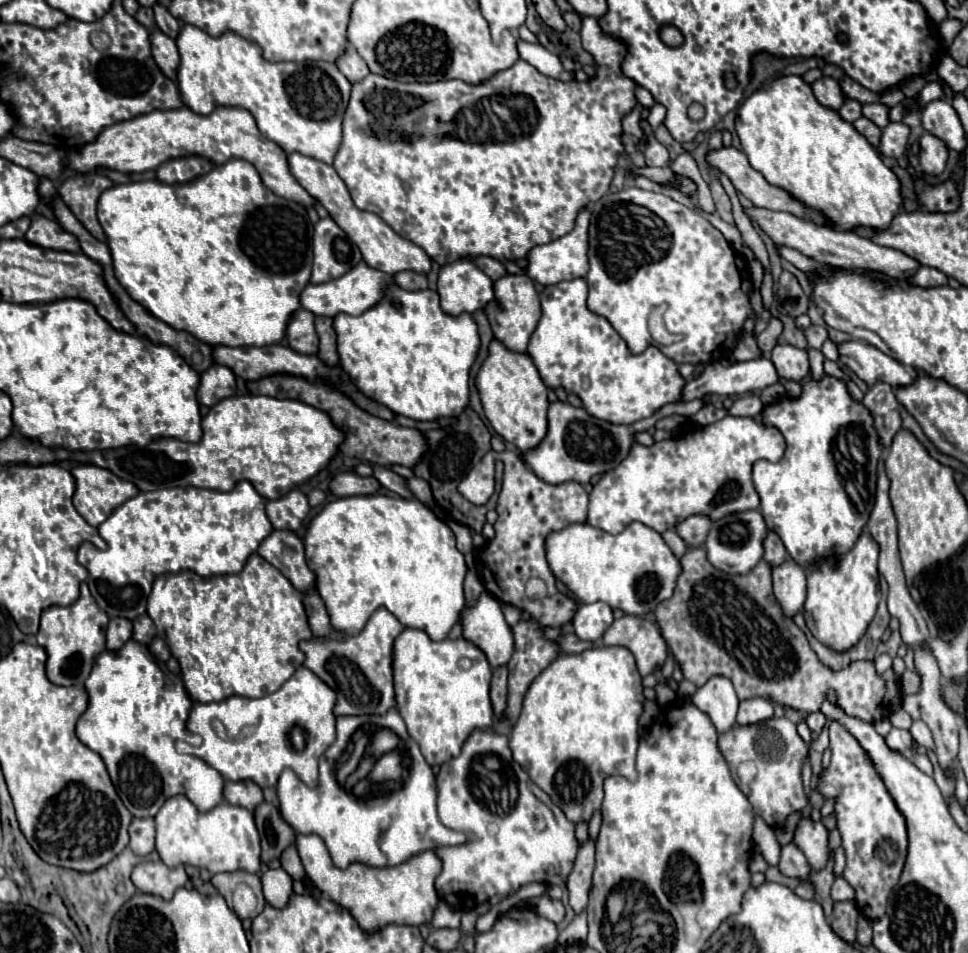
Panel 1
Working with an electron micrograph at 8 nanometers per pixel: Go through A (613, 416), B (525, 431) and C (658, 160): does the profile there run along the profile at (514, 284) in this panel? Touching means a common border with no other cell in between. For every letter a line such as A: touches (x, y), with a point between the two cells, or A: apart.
A: touches (537, 323)
B: touches (508, 348)
C: apart

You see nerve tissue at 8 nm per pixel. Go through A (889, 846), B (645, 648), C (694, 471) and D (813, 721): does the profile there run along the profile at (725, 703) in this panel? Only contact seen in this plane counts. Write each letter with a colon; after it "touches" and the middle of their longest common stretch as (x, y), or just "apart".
A: apart
B: apart
C: apart
D: apart

